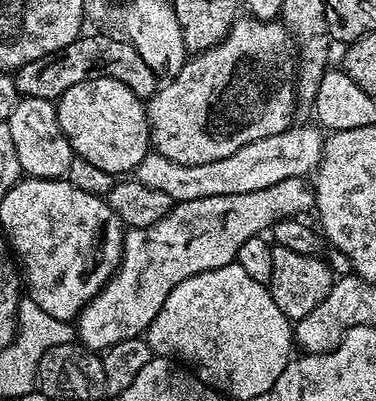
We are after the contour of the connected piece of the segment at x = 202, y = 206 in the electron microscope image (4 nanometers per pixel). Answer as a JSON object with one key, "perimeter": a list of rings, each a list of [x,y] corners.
{"perimeter":[[[303,176],[282,178],[282,182],[274,182],[274,186],[266,186],[266,190],[250,190],[250,194],[222,194],[214,198],[198,198],[197,200],[181,200],[173,203],[172,208],[154,226],[130,228],[124,233],[124,253],[116,272],[108,285],[86,304],[78,317],[78,340],[93,352],[103,353],[105,348],[114,346],[123,340],[135,340],[147,333],[154,322],[158,310],[162,310],[162,302],[186,278],[194,274],[202,274],[206,270],[221,268],[233,263],[248,238],[267,233],[273,224],[284,217],[299,217],[300,212],[310,208],[310,184]]]}

